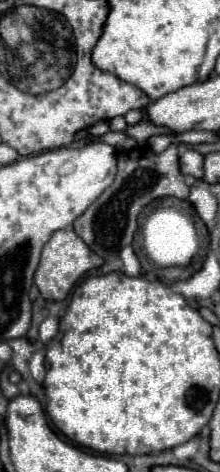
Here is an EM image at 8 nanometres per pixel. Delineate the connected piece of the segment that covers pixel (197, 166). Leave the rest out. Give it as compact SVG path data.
M187 149L181 155L179 165L181 165L181 173L183 175L193 175L195 179L203 177L203 155L201 153L197 153L193 149Z

